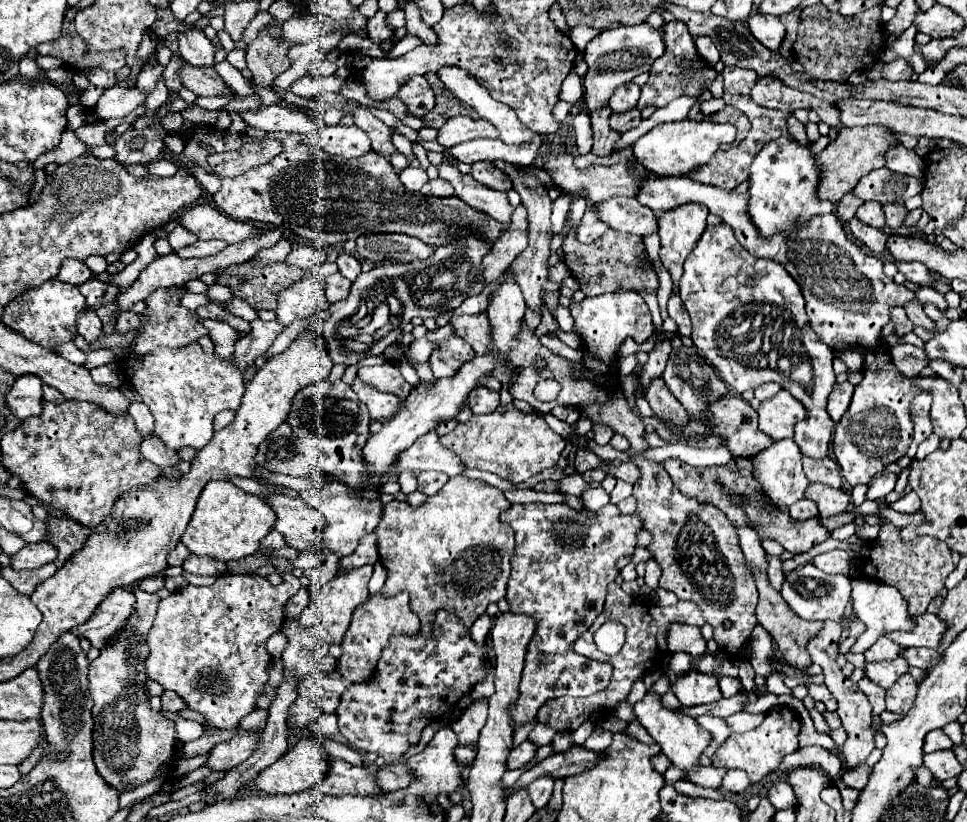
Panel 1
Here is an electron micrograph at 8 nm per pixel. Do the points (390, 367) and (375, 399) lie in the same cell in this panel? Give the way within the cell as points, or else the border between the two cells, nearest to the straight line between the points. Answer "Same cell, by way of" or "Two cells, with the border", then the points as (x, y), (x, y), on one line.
Two cells, with the border (358, 377), (363, 380), (363, 383), (377, 388), (380, 392), (398, 396), (401, 401)

